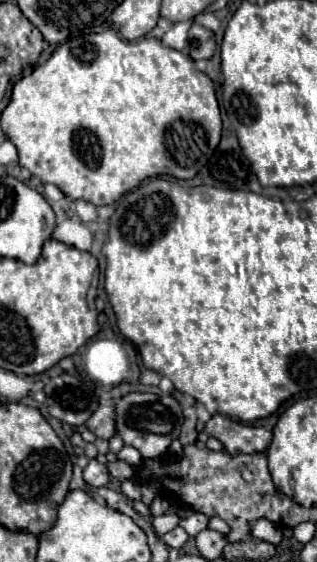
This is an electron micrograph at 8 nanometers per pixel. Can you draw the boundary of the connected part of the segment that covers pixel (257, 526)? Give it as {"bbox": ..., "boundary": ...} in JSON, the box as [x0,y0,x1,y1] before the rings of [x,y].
{"bbox":[251,519,281,545],"boundary":[[[257,519],[251,523],[251,535],[255,539],[261,539],[261,541],[269,541],[273,545],[279,545],[281,543],[281,529],[267,521],[267,519]]]}

